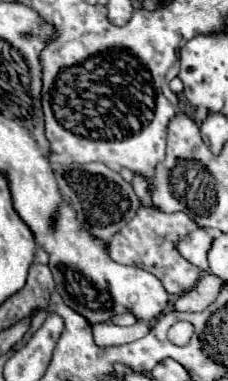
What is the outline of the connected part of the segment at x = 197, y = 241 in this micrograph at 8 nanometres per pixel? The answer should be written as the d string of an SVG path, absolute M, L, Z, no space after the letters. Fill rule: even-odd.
M196 228L176 244L176 250L180 252L180 256L184 256L188 262L198 266L200 270L208 270L206 252L210 244L212 244L212 238L208 236L208 232L204 228Z

